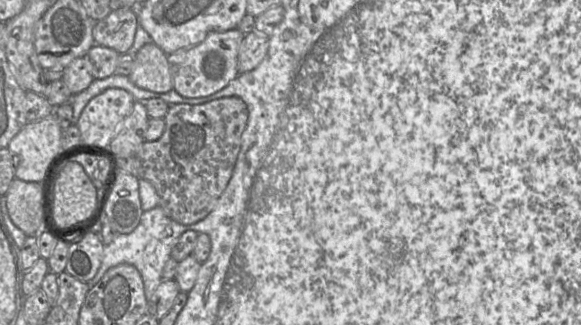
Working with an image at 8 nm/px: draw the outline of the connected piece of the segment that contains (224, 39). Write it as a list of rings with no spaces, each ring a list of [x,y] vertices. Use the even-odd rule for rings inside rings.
[[[238,29],[213,31],[199,44],[168,55],[174,88],[183,97],[207,97],[239,75],[238,55],[246,34]]]

